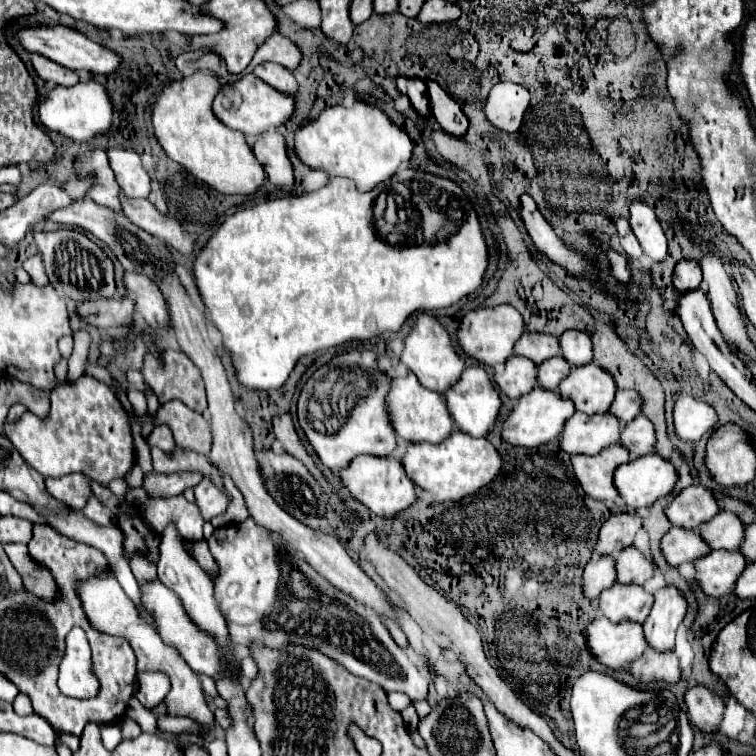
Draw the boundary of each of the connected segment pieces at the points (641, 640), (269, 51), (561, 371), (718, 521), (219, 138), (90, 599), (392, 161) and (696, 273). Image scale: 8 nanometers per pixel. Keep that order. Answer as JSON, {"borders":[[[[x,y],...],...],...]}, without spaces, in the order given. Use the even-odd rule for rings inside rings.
{"borders":[[[[597,616],[585,628],[585,638],[599,664],[613,670],[629,666],[647,648],[641,624],[627,620],[613,624],[605,616]]],[[[271,34],[271,36],[257,48],[257,52],[255,52],[255,56],[253,56],[253,60],[251,60],[251,64],[243,70],[243,74],[253,72],[253,68],[259,66],[261,62],[277,62],[277,64],[281,64],[281,66],[285,66],[287,70],[293,72],[293,70],[297,68],[297,64],[301,62],[301,52],[299,52],[299,48],[297,48],[291,40],[287,40],[285,36],[281,36],[281,34]]],[[[561,356],[549,358],[545,364],[537,368],[537,384],[545,390],[553,390],[553,386],[557,386],[563,378],[567,378],[569,372],[571,366]]],[[[719,512],[707,524],[699,526],[699,534],[711,550],[739,550],[743,542],[743,530],[745,526],[731,512]]],[[[195,72],[193,76],[171,82],[167,88],[163,88],[157,94],[153,110],[151,110],[155,138],[171,160],[179,162],[189,174],[193,174],[201,182],[209,184],[217,192],[221,192],[221,194],[253,194],[265,182],[265,170],[261,168],[261,164],[253,156],[251,146],[245,144],[243,134],[237,130],[229,130],[227,126],[217,122],[217,118],[213,116],[211,104],[213,104],[217,90],[219,90],[219,78],[209,74],[209,72]]],[[[105,574],[105,578],[93,578],[91,582],[87,580],[85,584],[81,584],[79,592],[81,592],[79,598],[83,602],[85,614],[87,614],[89,622],[93,626],[97,626],[99,632],[105,632],[105,634],[111,634],[111,636],[121,636],[121,638],[125,638],[125,640],[131,642],[133,650],[137,652],[137,670],[139,672],[163,670],[163,674],[169,676],[169,680],[171,680],[171,692],[165,698],[167,714],[169,716],[191,718],[203,730],[213,730],[215,728],[215,716],[213,716],[211,708],[207,706],[207,702],[203,698],[203,690],[201,690],[201,682],[199,682],[197,674],[189,670],[189,666],[181,660],[181,656],[173,648],[169,648],[169,646],[163,644],[161,636],[153,630],[153,626],[151,626],[149,620],[143,622],[139,618],[135,604],[123,592],[123,588],[115,580],[115,576],[113,574]]],[[[355,100],[351,108],[331,106],[323,110],[313,122],[305,124],[295,134],[297,158],[313,170],[323,170],[329,176],[345,176],[355,180],[357,190],[369,192],[379,182],[391,178],[399,164],[409,162],[413,142],[405,130],[399,130],[391,120],[367,102]]],[[[679,260],[673,272],[673,286],[677,292],[695,290],[701,284],[701,268],[695,260]]]]}

